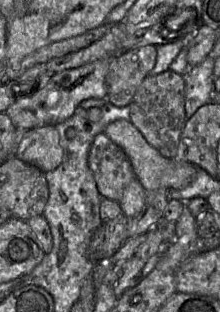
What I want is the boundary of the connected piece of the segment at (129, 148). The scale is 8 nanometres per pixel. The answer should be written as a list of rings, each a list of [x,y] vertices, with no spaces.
[[[120,119],[111,122],[104,129],[104,134],[125,152],[133,167],[135,178],[146,191],[159,188],[180,190],[187,187],[197,175],[197,167],[193,164],[163,157],[130,121]]]

